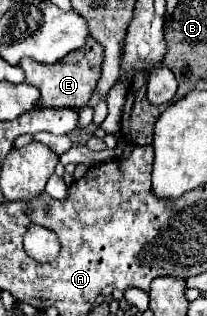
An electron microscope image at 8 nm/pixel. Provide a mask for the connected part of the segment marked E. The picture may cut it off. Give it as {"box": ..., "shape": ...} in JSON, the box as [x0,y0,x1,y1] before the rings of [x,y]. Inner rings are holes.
{"box":[20,37,104,109],"shape":[[[90,37],[90,41],[84,47],[68,53],[68,57],[64,57],[62,61],[56,61],[54,65],[44,65],[44,63],[32,61],[28,57],[22,59],[20,67],[26,73],[26,83],[34,85],[40,91],[38,109],[46,109],[46,107],[70,107],[70,109],[84,107],[90,101],[90,97],[96,89],[96,83],[100,79],[102,53],[104,53],[104,47]]]}

